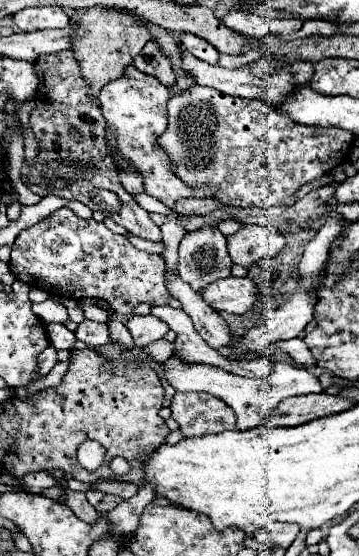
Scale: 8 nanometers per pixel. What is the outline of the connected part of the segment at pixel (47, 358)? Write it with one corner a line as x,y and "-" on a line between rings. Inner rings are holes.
55,347
43,349
43,351
41,351
41,357
39,357
39,369
37,369
35,377
31,379
31,383
37,381
37,379
43,379
43,377
53,369
55,363
57,363
57,351
55,351

